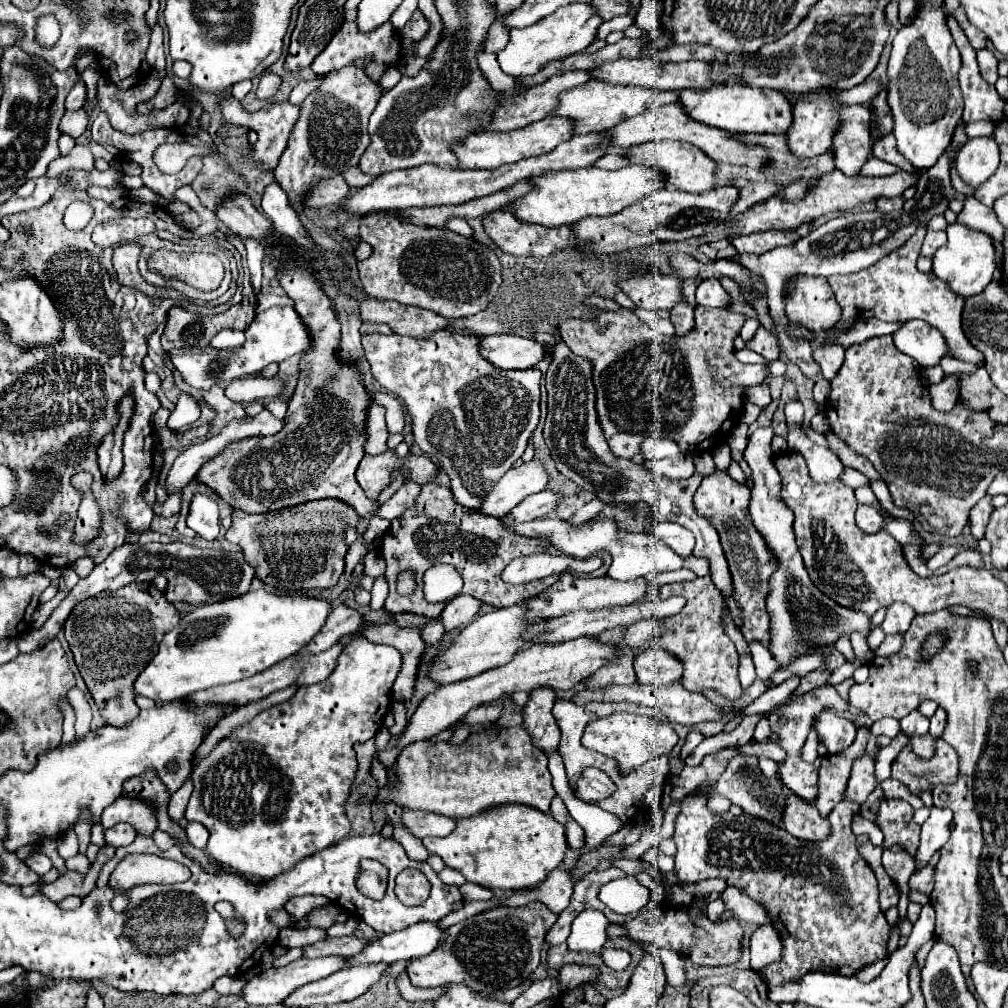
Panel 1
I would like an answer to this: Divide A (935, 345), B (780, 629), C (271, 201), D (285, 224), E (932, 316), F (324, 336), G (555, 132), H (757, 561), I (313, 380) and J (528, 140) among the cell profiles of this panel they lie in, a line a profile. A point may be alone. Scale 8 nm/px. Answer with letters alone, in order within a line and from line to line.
A
B
C D
E
F I
G J
H

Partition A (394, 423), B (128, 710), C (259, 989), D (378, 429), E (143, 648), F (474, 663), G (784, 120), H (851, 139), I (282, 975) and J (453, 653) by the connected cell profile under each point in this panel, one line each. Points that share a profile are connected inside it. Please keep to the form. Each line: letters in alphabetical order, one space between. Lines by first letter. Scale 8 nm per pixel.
A
B E
C I
D
F J
G
H

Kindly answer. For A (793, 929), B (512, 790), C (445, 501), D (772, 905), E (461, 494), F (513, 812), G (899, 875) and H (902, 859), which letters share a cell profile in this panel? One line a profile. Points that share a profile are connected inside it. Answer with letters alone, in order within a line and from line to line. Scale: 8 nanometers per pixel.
A D
B
C
E
F
G H

